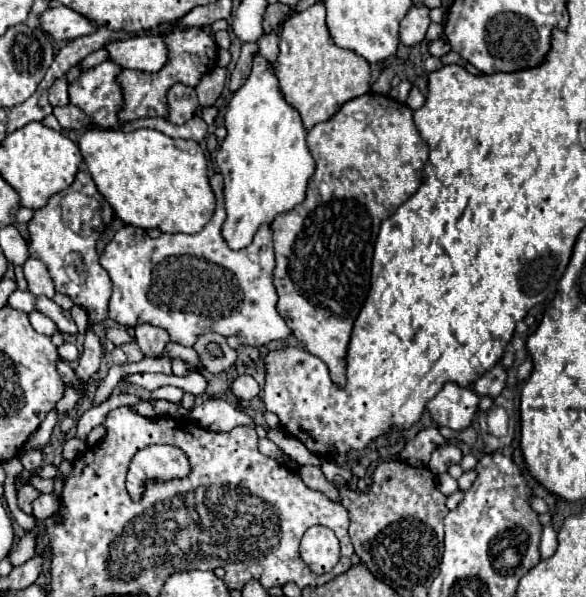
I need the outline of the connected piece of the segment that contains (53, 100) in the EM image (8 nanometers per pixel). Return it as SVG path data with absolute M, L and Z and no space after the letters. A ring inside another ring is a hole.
M57 79L51 87L49 87L49 103L53 107L63 107L69 103L69 95L67 95L67 81L65 79Z

